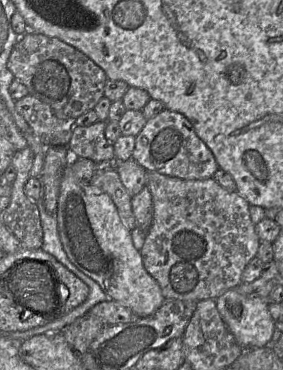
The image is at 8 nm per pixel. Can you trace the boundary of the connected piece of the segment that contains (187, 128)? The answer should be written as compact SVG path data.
M168 109L162 110L159 114L147 120L144 128L135 136L132 159L146 170L190 180L213 178L219 168L213 153L197 136L191 122L181 113Z

